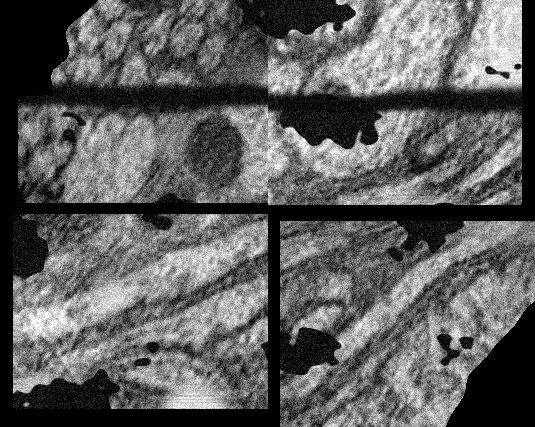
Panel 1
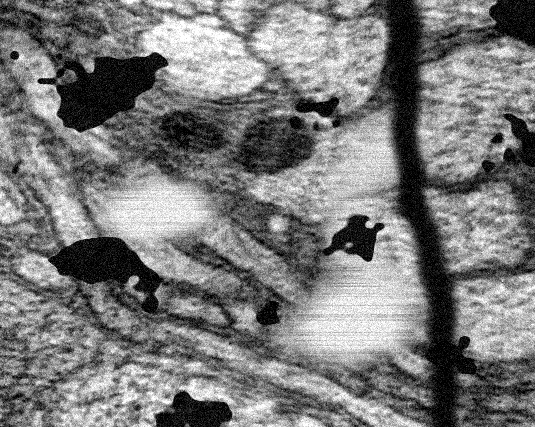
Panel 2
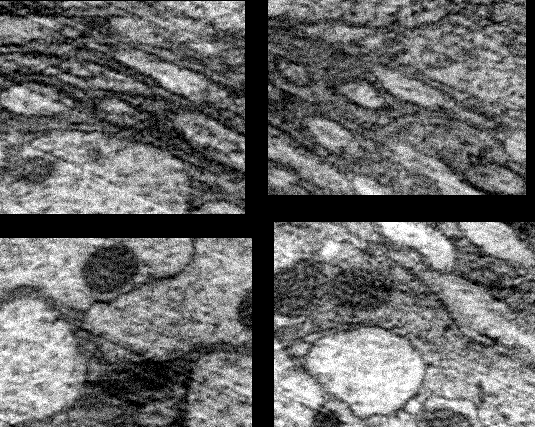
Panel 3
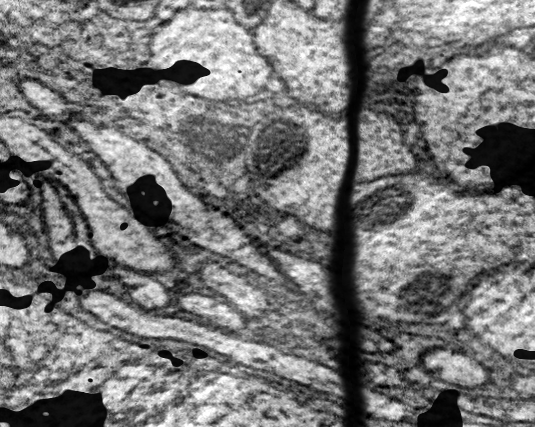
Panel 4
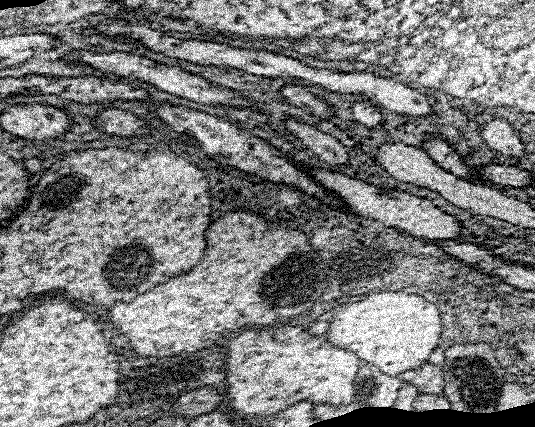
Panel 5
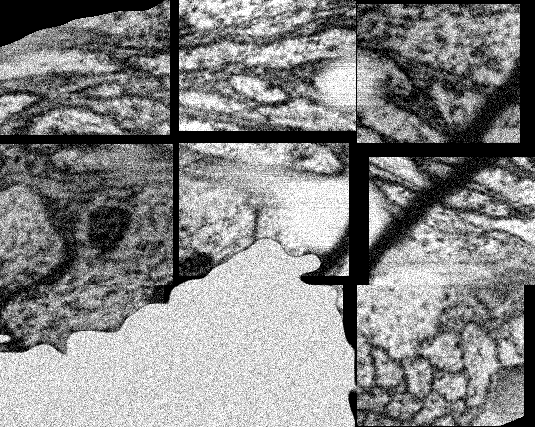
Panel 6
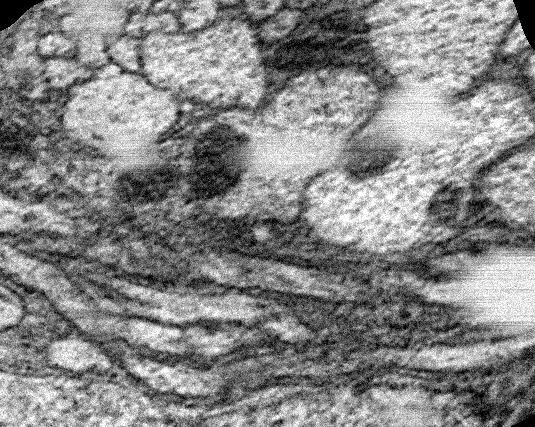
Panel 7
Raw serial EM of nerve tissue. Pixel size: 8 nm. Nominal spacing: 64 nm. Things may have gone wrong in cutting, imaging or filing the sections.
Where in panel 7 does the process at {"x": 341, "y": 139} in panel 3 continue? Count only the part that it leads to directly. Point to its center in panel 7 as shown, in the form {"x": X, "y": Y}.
{"x": 288, "y": 329}

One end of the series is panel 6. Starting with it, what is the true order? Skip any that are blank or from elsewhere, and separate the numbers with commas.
6, 7, 2, 1, 4, 5, 3

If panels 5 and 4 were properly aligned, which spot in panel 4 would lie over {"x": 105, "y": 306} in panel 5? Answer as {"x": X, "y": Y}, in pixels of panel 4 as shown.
{"x": 422, "y": 171}

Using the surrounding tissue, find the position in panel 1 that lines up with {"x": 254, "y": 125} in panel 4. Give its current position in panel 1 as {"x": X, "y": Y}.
{"x": 182, "y": 158}

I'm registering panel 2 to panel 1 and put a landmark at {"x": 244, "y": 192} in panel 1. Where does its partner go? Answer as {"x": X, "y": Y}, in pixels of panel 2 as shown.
{"x": 253, "y": 185}

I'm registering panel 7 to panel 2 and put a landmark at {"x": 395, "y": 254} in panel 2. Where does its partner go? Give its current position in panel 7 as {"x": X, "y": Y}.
{"x": 377, "y": 212}

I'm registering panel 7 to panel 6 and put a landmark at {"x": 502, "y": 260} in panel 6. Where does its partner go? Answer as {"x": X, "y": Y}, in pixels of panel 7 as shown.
{"x": 24, "y": 168}

